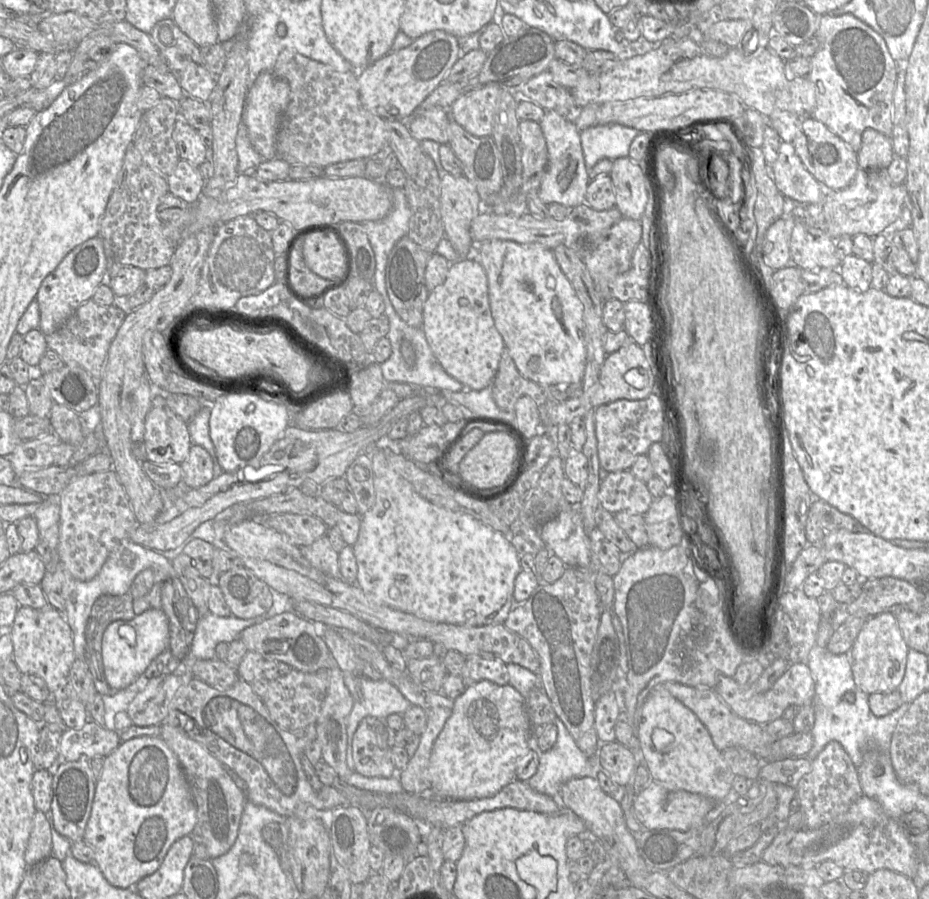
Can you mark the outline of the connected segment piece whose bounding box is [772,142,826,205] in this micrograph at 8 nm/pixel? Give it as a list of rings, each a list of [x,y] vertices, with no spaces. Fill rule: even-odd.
[[[781,143],[778,158],[772,164],[772,177],[777,189],[785,198],[790,198],[800,204],[820,204],[826,192],[823,186],[807,171],[792,143]]]

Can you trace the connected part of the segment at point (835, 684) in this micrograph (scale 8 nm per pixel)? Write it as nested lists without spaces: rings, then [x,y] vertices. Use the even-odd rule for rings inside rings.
[[[826,591],[818,600],[821,619],[816,644],[811,649],[806,661],[815,683],[815,722],[810,732],[813,737],[813,746],[804,757],[812,761],[827,743],[837,741],[847,752],[857,769],[867,751],[878,749],[889,752],[893,731],[899,719],[909,709],[910,703],[903,703],[898,709],[883,717],[877,717],[871,712],[868,704],[869,695],[862,692],[853,680],[849,653],[835,655],[827,649],[827,643],[834,632],[831,617],[839,604],[831,592]],[[847,692],[855,695],[853,703],[844,700],[844,694]]]

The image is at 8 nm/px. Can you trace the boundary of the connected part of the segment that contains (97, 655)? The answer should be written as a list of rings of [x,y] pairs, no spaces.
[[[130,592],[123,595],[104,594],[99,596],[93,603],[90,615],[85,628],[85,648],[83,652],[83,660],[88,665],[92,674],[92,679],[96,691],[100,695],[112,695],[115,691],[107,683],[104,674],[104,665],[102,660],[102,637],[107,626],[116,620],[131,620],[136,614],[133,611],[133,596]]]

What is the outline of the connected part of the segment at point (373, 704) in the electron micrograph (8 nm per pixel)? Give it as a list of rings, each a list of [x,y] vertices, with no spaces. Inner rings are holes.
[[[343,673],[343,681],[354,700],[346,723],[346,764],[353,771],[352,739],[360,721],[367,716],[385,720],[390,714],[402,715],[412,704],[385,679],[373,681],[358,673]]]

